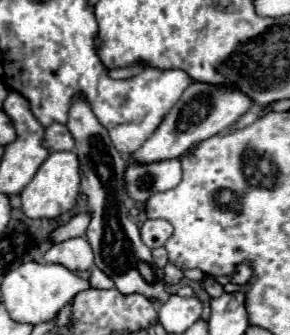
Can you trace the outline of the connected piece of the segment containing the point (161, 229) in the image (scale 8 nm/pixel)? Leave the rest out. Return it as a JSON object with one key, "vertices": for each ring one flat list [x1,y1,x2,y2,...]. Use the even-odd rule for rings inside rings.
{"vertices":[[144,220,140,226,142,242,148,248,160,248,172,236,172,224,168,220]]}

